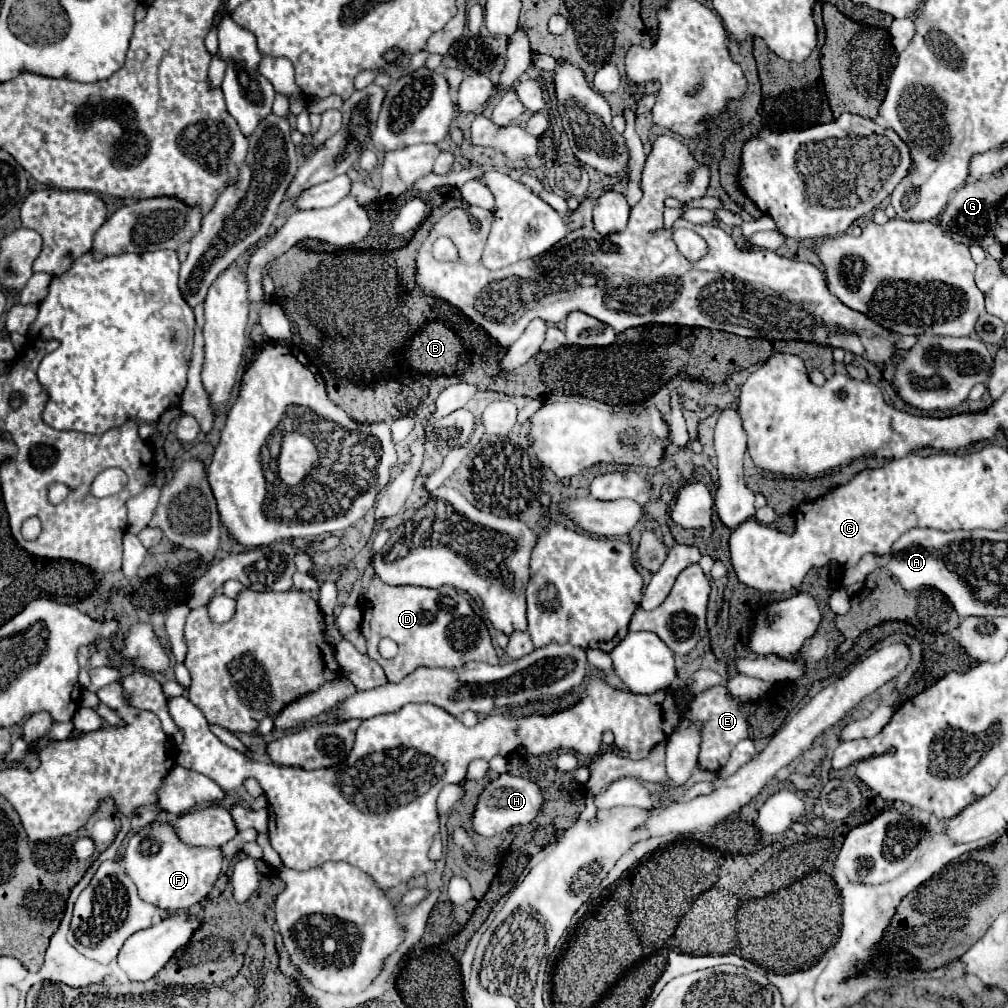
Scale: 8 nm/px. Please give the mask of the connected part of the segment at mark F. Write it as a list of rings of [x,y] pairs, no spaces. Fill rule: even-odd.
[[[169,824],[145,828],[137,834],[125,848],[123,864],[143,902],[163,910],[187,910],[207,898],[221,872],[223,856],[219,848],[189,848],[177,838]],[[137,834],[141,834],[141,838],[137,838]]]

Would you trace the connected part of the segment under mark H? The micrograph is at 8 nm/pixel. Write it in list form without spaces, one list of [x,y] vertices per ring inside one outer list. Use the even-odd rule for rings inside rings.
[[[501,774],[499,778],[491,780],[485,786],[485,790],[481,792],[481,796],[475,804],[471,824],[479,836],[495,836],[495,834],[501,834],[505,830],[511,830],[513,826],[529,824],[537,816],[541,806],[543,806],[543,794],[535,782],[521,778],[521,776]]]

